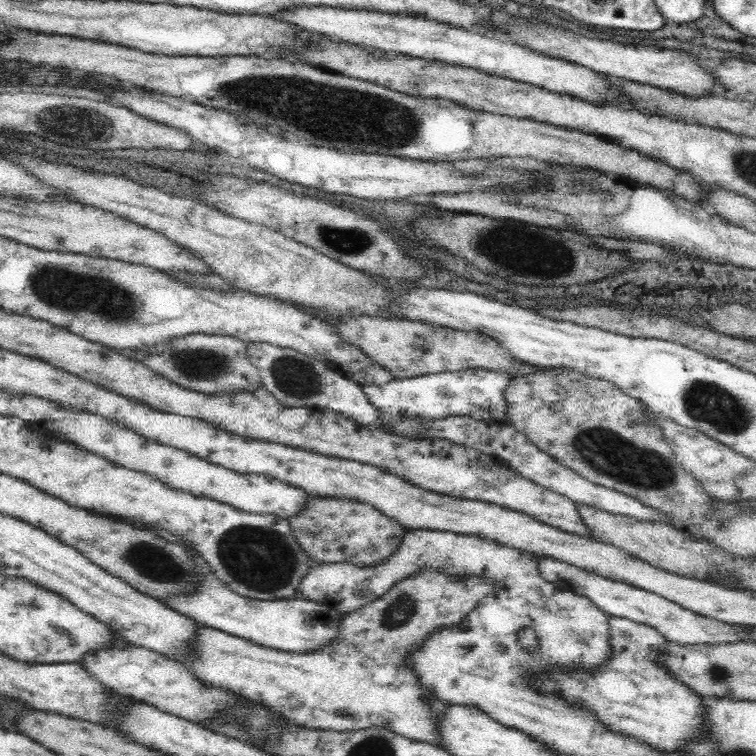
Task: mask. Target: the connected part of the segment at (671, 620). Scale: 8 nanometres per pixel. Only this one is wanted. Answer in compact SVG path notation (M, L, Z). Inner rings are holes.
M542 556L539 558L537 567L542 578L548 582L553 582L558 589L562 589L565 593L589 598L602 612L610 617L627 618L654 627L668 643L677 645L725 645L753 641L750 626L728 624L703 617L691 610L682 608L675 602L670 602L666 598L658 596L656 593L623 582L614 582L609 578L586 572L577 566Z

